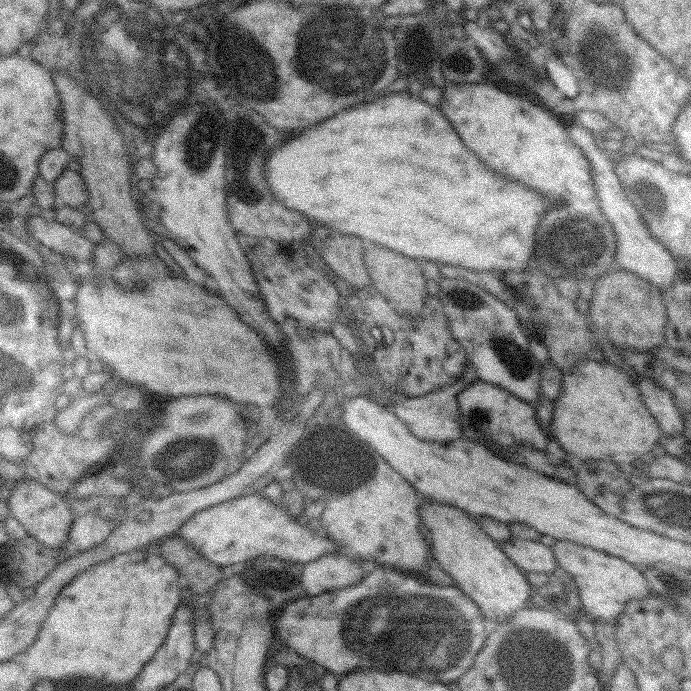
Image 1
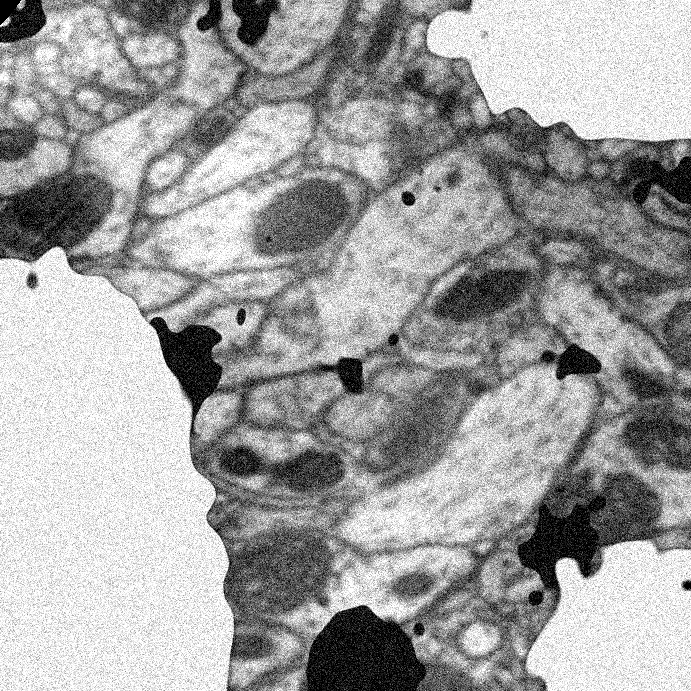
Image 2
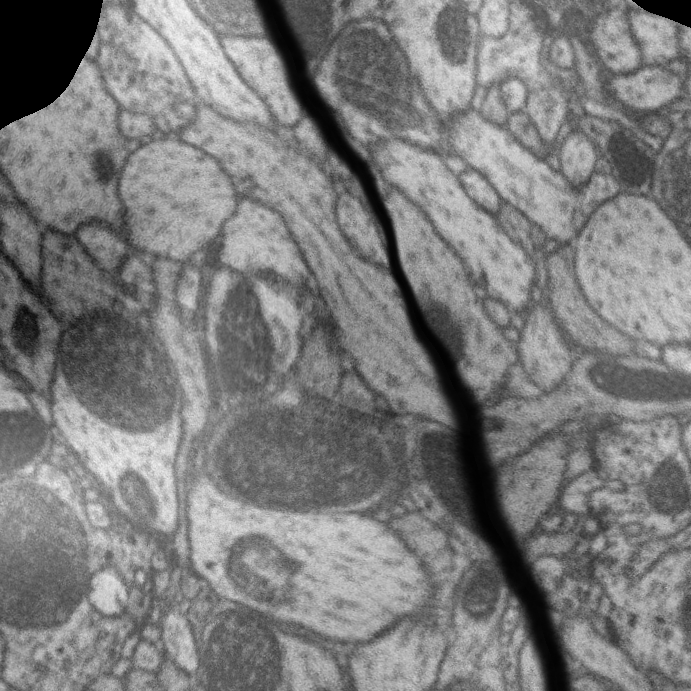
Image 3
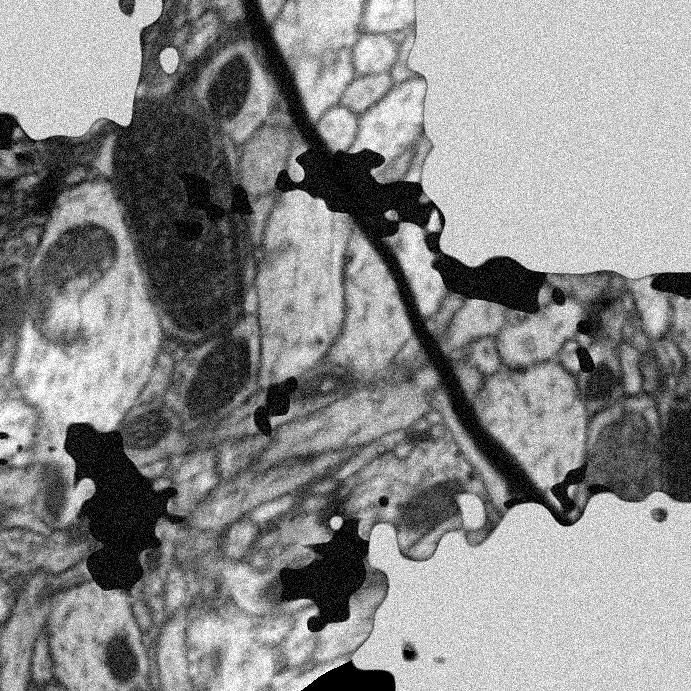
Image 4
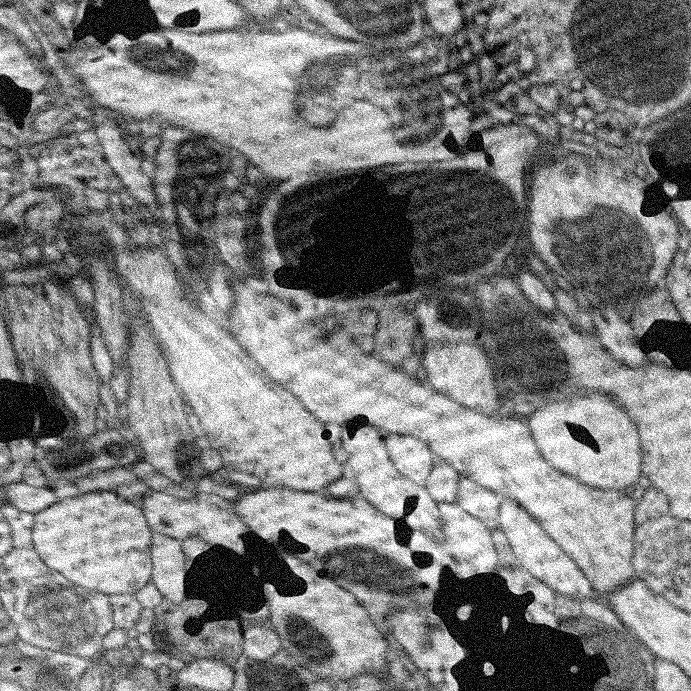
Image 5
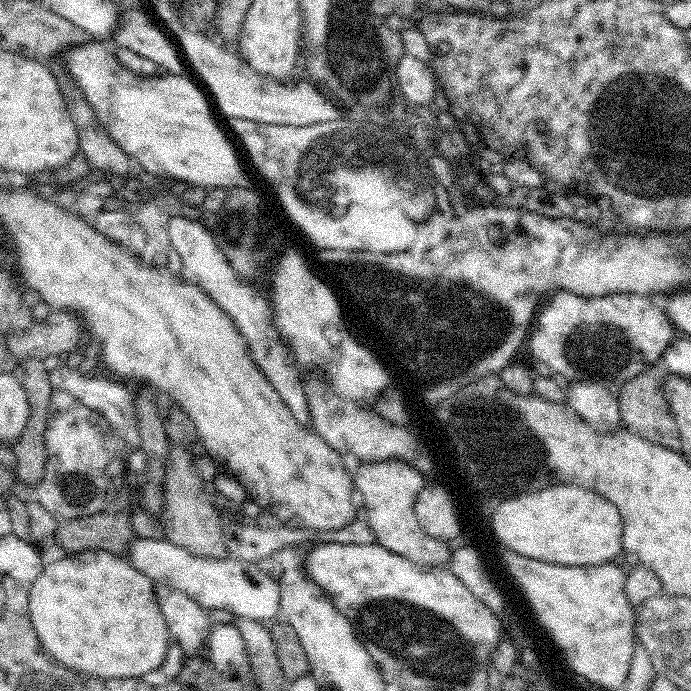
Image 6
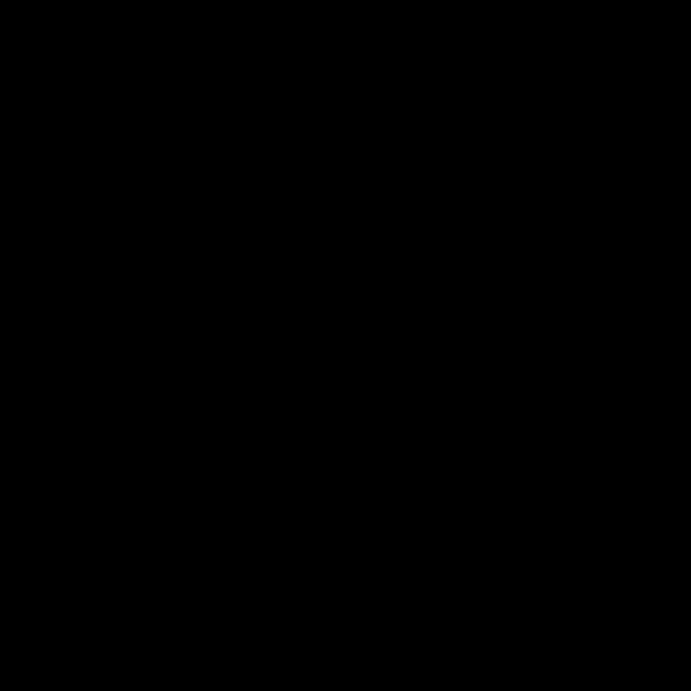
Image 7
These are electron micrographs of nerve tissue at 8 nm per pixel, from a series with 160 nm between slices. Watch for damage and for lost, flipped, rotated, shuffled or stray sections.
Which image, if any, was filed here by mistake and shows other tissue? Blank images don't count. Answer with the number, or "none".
none

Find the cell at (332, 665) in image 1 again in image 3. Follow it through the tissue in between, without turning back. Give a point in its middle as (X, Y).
(362, 76)

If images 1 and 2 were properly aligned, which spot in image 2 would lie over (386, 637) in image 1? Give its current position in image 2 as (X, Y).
(62, 197)

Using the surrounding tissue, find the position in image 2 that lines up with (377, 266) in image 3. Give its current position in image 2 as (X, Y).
(256, 310)

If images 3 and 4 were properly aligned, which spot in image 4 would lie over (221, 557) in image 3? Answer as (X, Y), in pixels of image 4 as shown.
(71, 231)

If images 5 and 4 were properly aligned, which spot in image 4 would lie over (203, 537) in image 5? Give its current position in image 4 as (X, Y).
(472, 311)

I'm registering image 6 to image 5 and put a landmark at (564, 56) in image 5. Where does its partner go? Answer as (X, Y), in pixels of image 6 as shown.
(571, 149)

